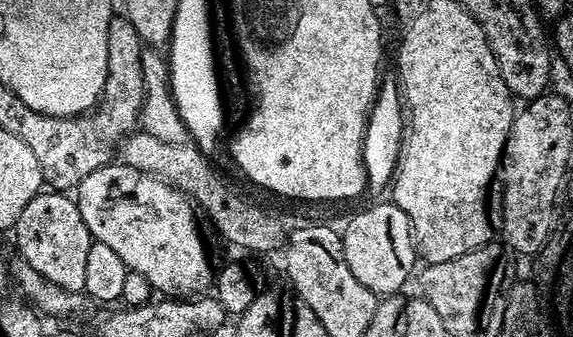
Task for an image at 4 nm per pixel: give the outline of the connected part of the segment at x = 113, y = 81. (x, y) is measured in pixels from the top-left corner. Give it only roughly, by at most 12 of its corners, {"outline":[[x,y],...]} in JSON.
{"outline":[[114,18],[96,108],[31,137],[42,180],[68,192],[138,130],[139,33]]}

